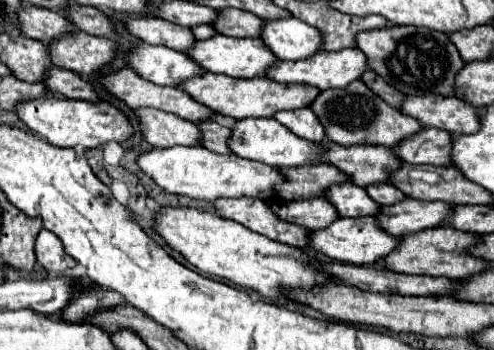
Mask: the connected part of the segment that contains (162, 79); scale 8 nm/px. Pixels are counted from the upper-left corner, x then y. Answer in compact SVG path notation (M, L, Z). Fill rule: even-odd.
M141 43L131 51L129 65L157 85L181 85L187 79L207 73L199 63L187 59L185 53L147 43Z

